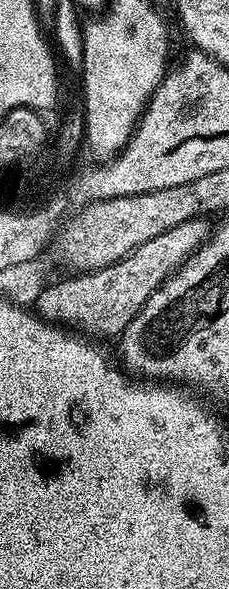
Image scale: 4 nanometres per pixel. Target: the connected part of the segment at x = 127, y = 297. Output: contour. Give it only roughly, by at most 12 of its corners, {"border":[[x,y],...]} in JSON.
{"border":[[194,217],[92,273],[52,280],[40,317],[118,338],[209,236]]}

